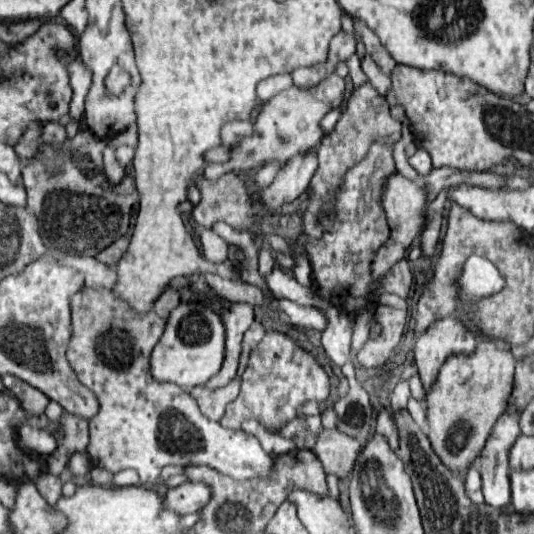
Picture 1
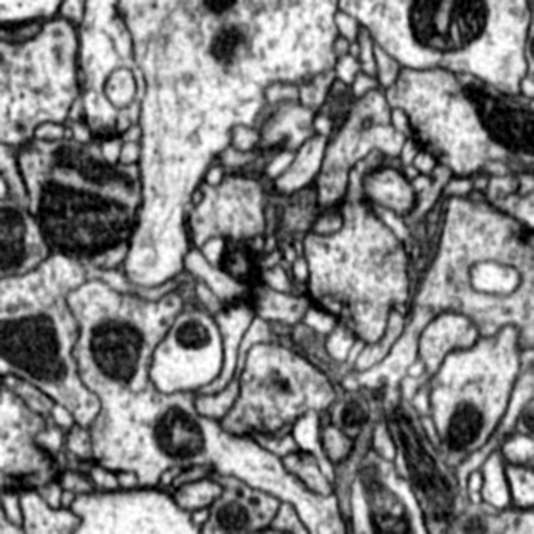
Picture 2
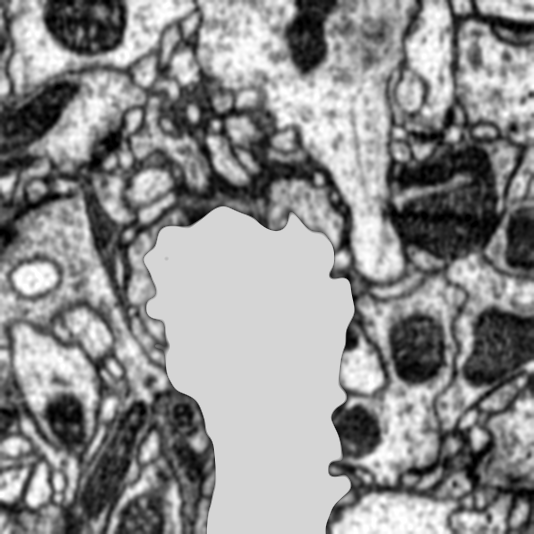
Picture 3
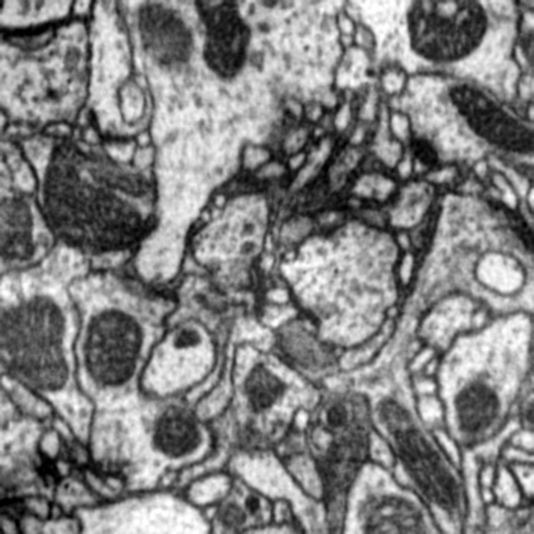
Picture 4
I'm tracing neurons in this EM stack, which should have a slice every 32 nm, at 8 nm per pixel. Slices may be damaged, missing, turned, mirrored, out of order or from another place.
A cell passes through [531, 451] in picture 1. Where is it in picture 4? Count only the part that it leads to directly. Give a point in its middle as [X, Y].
[528, 441]

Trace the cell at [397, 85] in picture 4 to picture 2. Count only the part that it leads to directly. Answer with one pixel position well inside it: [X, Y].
[388, 70]

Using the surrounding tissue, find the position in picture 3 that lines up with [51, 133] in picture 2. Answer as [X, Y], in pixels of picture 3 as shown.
[482, 133]

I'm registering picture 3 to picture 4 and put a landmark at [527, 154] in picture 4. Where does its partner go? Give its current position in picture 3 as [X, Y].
[0, 149]

